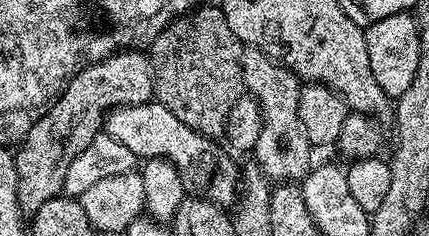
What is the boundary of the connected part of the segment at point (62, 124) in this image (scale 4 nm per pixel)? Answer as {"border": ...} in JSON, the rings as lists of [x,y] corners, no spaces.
{"border":[[[141,50],[118,51],[114,55],[105,57],[104,60],[97,61],[96,64],[87,65],[82,72],[76,72],[69,79],[67,87],[62,90],[61,97],[54,100],[50,108],[34,122],[25,139],[20,141],[19,147],[16,149],[17,197],[22,213],[37,212],[39,206],[43,206],[43,202],[62,195],[65,190],[67,169],[76,156],[83,154],[83,150],[87,150],[87,146],[91,146],[91,142],[102,131],[106,116],[114,108],[150,103],[155,96],[153,82],[153,65],[150,57]]]}

